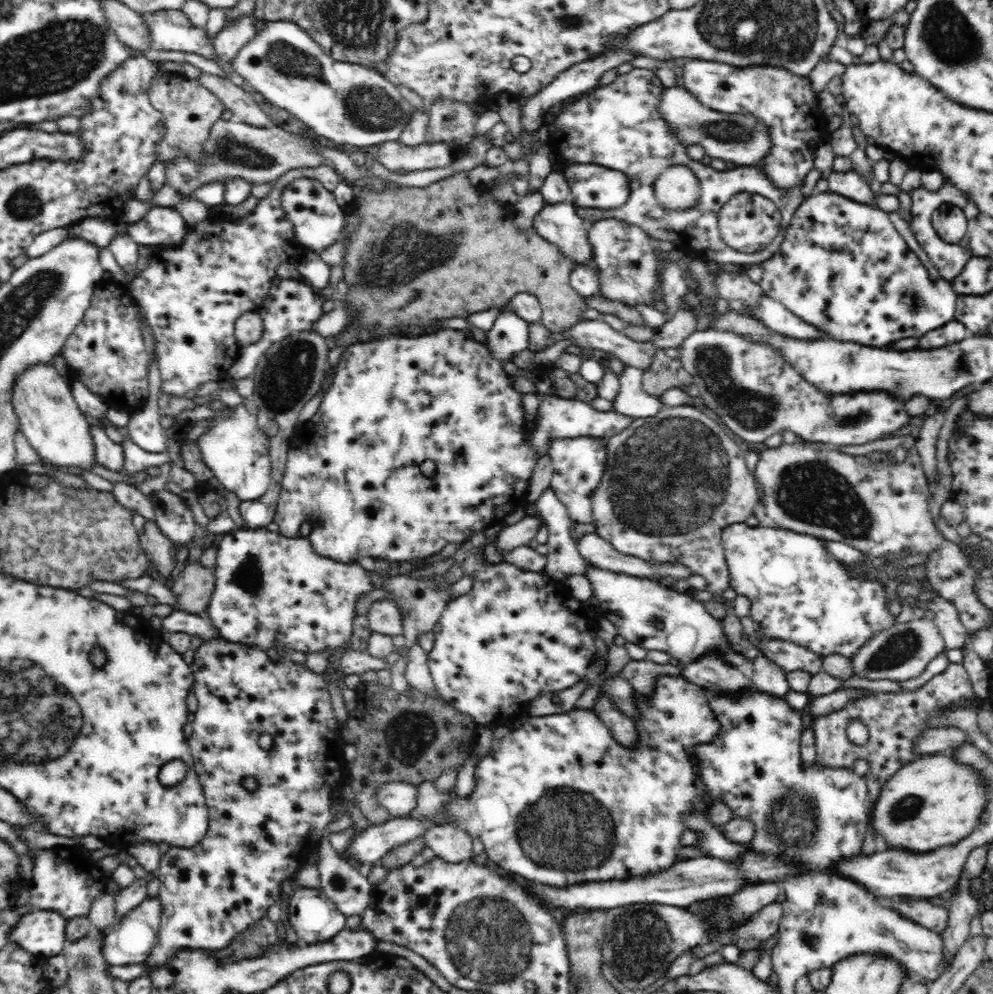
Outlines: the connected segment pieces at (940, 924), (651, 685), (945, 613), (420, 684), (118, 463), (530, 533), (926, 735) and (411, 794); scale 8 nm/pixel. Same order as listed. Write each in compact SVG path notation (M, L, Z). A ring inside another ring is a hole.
M890 896L891 908L894 909L900 916L906 917L919 925L925 926L932 930L934 933L942 934L946 930L947 922L949 918L948 907L942 907L934 905L924 899L908 898L903 900L900 896Z
M633 660L626 664L625 668L620 672L625 680L628 680L636 693L648 697L655 692L655 683L658 678L664 675L681 675L683 666L672 664L655 664L652 661L636 661Z
M937 596L932 601L921 601L919 612L934 612L935 625L945 637L945 650L960 648L968 643L969 632L962 626L956 607L945 598Z
M418 643L411 647L406 668L406 679L413 688L429 696L438 697L439 694L435 690L435 685L429 672L428 654Z
M95 424L90 426L90 435L94 439L96 462L112 472L121 472L125 460L122 445L114 442L104 429L96 427Z
M526 515L512 525L506 525L496 536L495 543L499 549L509 553L513 548L528 545L536 532L540 530L542 521L538 515Z
M958 728L924 730L924 733L916 737L913 752L918 754L919 758L922 755L958 748L966 741L970 741L968 735Z
M384 782L376 792L380 805L394 816L402 817L413 812L417 805L419 786L405 782Z

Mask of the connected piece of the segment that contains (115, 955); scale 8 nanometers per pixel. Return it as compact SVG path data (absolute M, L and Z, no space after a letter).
M156 897L144 899L136 908L128 911L121 919L107 929L102 943L102 955L108 965L128 966L142 964L151 953L150 947L158 943L158 932L161 925L162 905Z

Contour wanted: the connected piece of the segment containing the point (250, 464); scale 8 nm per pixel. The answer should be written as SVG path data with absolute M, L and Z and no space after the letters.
M243 404L231 408L229 417L218 417L210 430L202 434L194 444L201 452L204 464L210 467L216 480L234 493L240 500L256 502L264 496L271 481L271 461L268 453L269 437L261 430L264 418L252 414Z

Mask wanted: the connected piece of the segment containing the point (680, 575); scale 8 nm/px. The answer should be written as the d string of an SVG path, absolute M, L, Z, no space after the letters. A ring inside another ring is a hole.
M595 532L584 534L576 542L576 546L588 564L618 574L638 576L653 581L660 578L673 578L680 580L681 583L693 574L692 570L678 562L654 564L636 556L622 554Z

